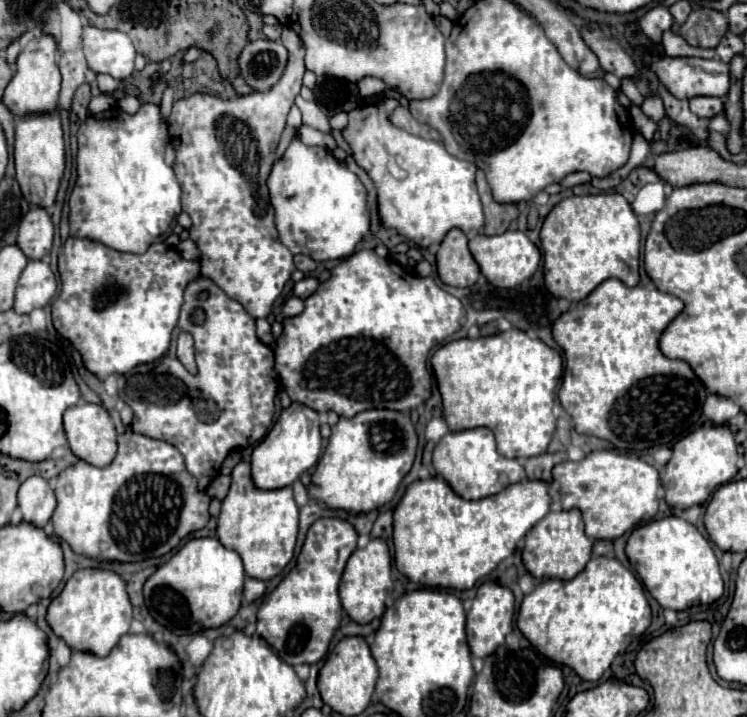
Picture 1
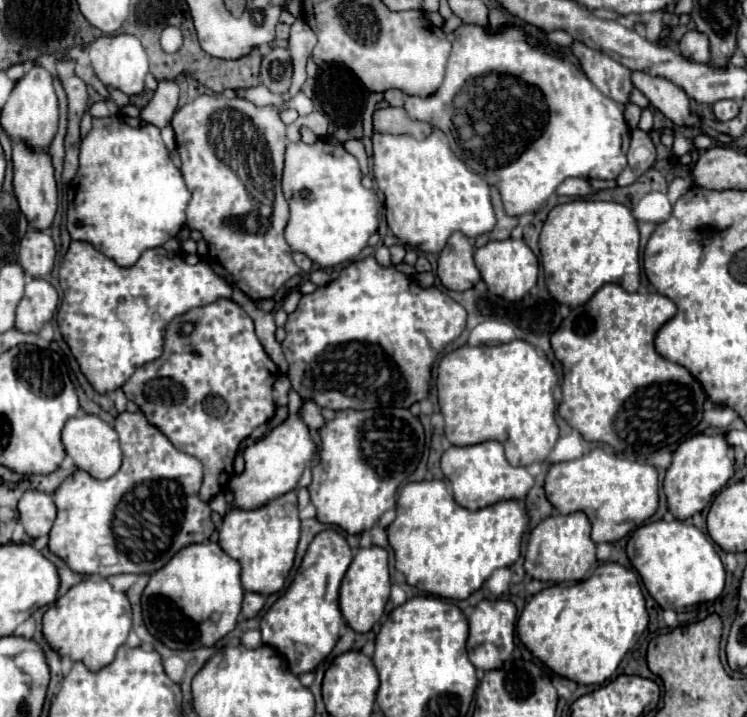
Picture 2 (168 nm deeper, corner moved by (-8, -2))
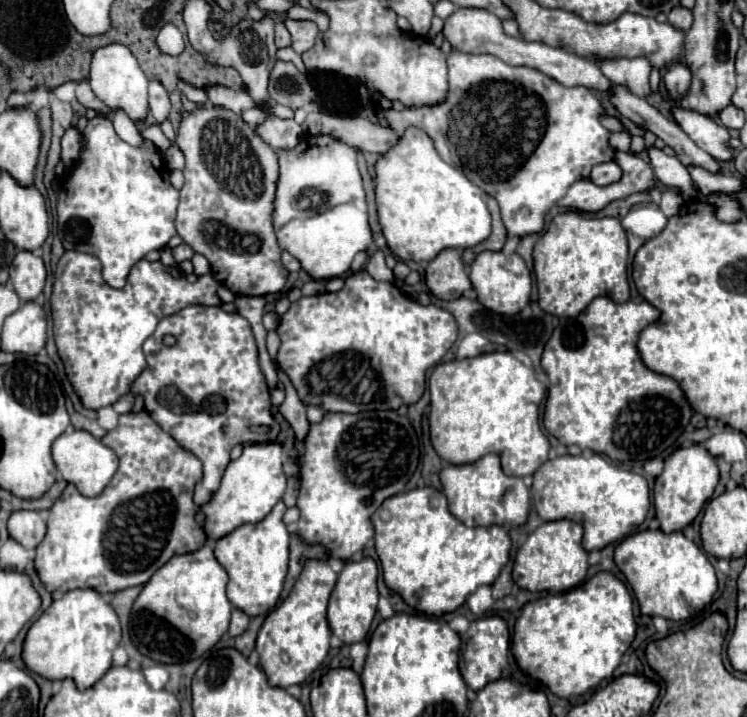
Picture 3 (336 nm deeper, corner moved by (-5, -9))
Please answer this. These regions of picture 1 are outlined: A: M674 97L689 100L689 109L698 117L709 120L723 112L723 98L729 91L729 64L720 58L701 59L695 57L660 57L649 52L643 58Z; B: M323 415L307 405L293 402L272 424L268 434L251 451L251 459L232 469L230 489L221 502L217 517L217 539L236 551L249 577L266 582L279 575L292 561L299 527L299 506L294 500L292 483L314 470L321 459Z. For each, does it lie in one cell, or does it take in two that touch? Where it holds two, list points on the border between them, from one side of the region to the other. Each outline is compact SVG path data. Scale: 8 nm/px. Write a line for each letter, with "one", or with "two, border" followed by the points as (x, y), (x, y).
A: two, border (722, 98), (720, 96), (696, 95), (692, 96), (689, 100)
B: two, border (250, 459), (251, 477), (260, 488), (268, 489), (291, 486)

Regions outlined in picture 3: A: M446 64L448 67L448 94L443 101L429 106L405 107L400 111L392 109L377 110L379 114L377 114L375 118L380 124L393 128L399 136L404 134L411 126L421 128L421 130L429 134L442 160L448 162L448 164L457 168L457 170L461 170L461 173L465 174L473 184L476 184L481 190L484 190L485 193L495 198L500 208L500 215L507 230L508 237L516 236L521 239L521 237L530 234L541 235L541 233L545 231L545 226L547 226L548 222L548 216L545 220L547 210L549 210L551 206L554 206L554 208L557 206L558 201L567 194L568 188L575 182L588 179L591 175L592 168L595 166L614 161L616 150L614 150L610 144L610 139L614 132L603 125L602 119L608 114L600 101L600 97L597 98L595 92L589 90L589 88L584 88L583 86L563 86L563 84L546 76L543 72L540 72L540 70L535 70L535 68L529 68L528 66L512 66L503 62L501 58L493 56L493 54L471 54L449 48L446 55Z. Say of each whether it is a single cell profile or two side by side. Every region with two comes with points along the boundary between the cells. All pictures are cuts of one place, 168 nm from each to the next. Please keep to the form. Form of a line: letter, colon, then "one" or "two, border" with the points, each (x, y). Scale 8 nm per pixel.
A: one

